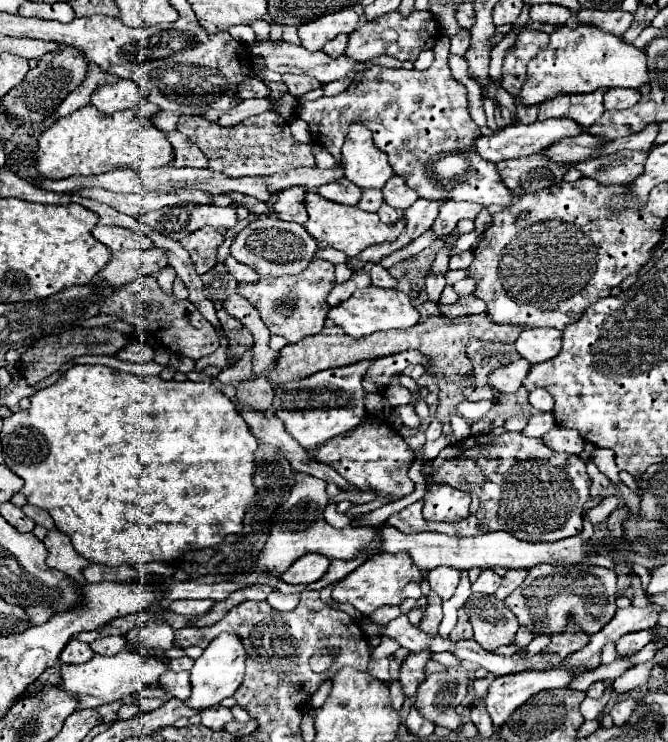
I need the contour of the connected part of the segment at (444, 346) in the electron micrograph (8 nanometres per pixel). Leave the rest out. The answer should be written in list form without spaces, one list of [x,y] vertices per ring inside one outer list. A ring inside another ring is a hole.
[[[478,313],[478,315],[468,315],[468,317],[458,317],[458,319],[446,319],[446,317],[428,317],[422,323],[416,323],[410,329],[396,329],[396,331],[380,331],[362,339],[352,339],[346,333],[342,333],[340,327],[324,327],[320,333],[302,339],[300,343],[294,345],[286,345],[284,349],[280,349],[278,359],[274,361],[272,371],[266,375],[270,385],[286,385],[294,379],[304,379],[312,373],[318,373],[322,369],[330,369],[330,367],[342,367],[342,365],[350,365],[362,359],[372,359],[372,357],[384,357],[384,355],[392,355],[398,351],[406,351],[406,349],[418,349],[420,353],[428,355],[432,359],[432,363],[428,365],[428,369],[432,373],[442,373],[446,377],[458,375],[458,379],[462,375],[466,375],[470,371],[470,363],[468,357],[464,357],[464,347],[468,343],[470,337],[480,337],[480,339],[490,339],[490,341],[502,341],[502,343],[514,343],[518,333],[522,331],[522,327],[512,327],[512,325],[496,325],[490,323],[486,313]]]

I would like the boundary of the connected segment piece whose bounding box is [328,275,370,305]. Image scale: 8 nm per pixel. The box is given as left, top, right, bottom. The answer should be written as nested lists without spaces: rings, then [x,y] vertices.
[[[352,275],[346,283],[336,285],[330,293],[328,293],[328,303],[330,305],[338,305],[342,301],[346,301],[358,287],[366,287],[370,285],[370,275]]]

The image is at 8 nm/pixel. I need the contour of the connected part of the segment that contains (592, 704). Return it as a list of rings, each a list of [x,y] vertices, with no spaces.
[[[606,691],[602,699],[590,699],[590,697],[586,697],[586,699],[582,701],[582,705],[580,705],[582,717],[584,717],[584,719],[598,719],[598,713],[606,707],[608,699],[610,699],[610,691]]]

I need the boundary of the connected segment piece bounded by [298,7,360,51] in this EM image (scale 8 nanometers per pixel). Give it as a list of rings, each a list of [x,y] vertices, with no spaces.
[[[346,7],[342,11],[324,15],[316,21],[310,21],[302,27],[298,27],[298,35],[302,41],[302,47],[308,51],[318,51],[324,47],[326,41],[334,39],[340,33],[352,33],[360,23],[360,15],[352,9]]]

